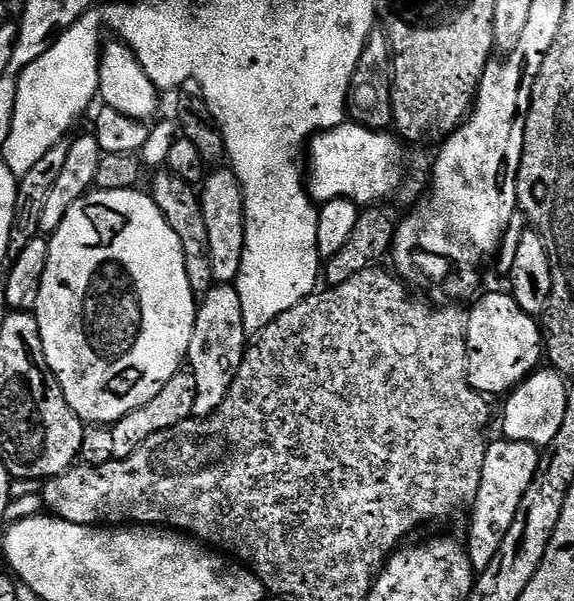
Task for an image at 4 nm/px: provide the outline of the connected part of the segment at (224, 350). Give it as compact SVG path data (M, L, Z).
M218 283L214 288L206 292L206 296L201 298L198 305L198 314L196 323L192 331L192 343L188 354L188 368L191 373L196 375L196 407L194 408L194 417L201 419L212 415L224 403L232 383L236 379L236 371L240 371L242 356L246 353L248 344L248 326L244 323L244 315L240 307L240 295L237 288L230 283Z

